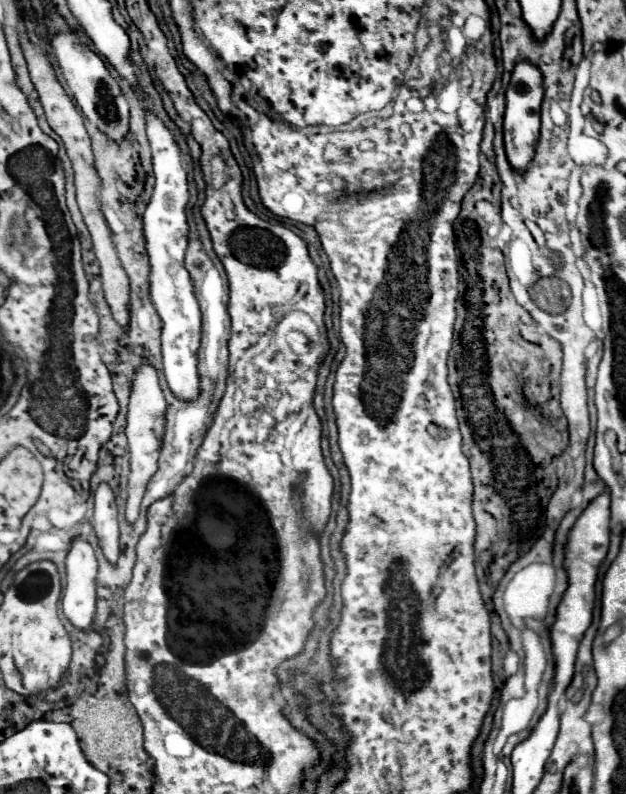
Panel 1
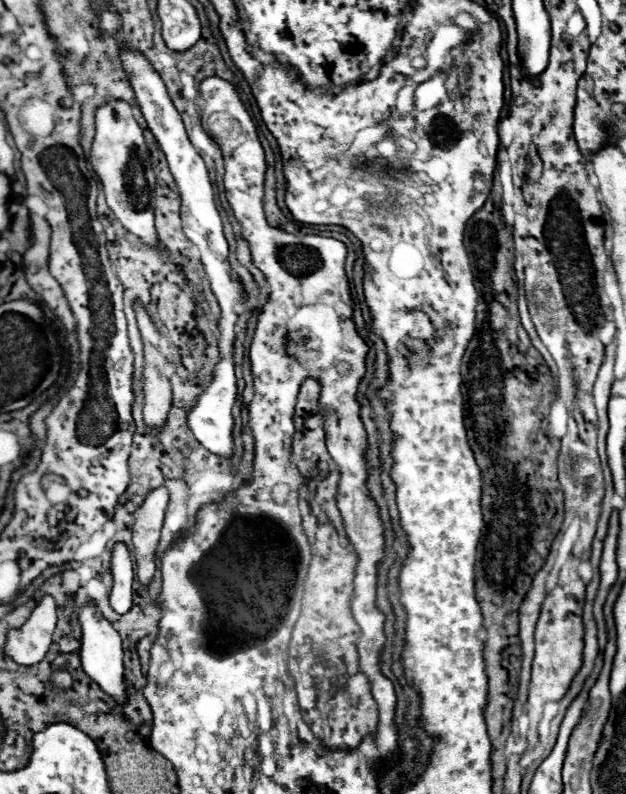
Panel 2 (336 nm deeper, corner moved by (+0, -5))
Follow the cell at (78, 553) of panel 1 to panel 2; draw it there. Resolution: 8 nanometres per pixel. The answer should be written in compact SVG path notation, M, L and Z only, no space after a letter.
M87 606L79 612L79 624L83 628L81 640L81 662L83 670L89 678L93 678L99 688L111 696L117 704L127 702L127 686L125 686L125 666L123 666L123 648L119 632L103 618L103 614L95 606Z

